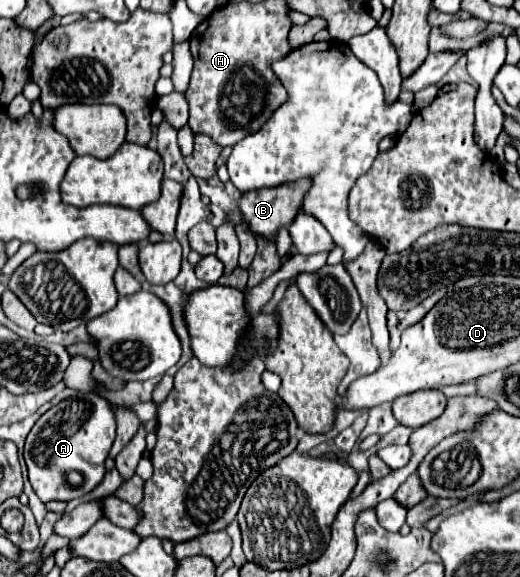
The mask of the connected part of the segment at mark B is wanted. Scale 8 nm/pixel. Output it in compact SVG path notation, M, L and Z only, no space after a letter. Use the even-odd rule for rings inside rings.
M304 178L304 180L294 182L294 184L282 184L276 188L244 192L242 198L238 200L242 224L248 228L248 232L252 236L262 236L264 240L274 240L276 234L280 232L280 228L288 228L292 224L292 220L296 218L296 214L300 212L302 198L304 198L304 192L308 190L308 184L310 184L310 180Z

